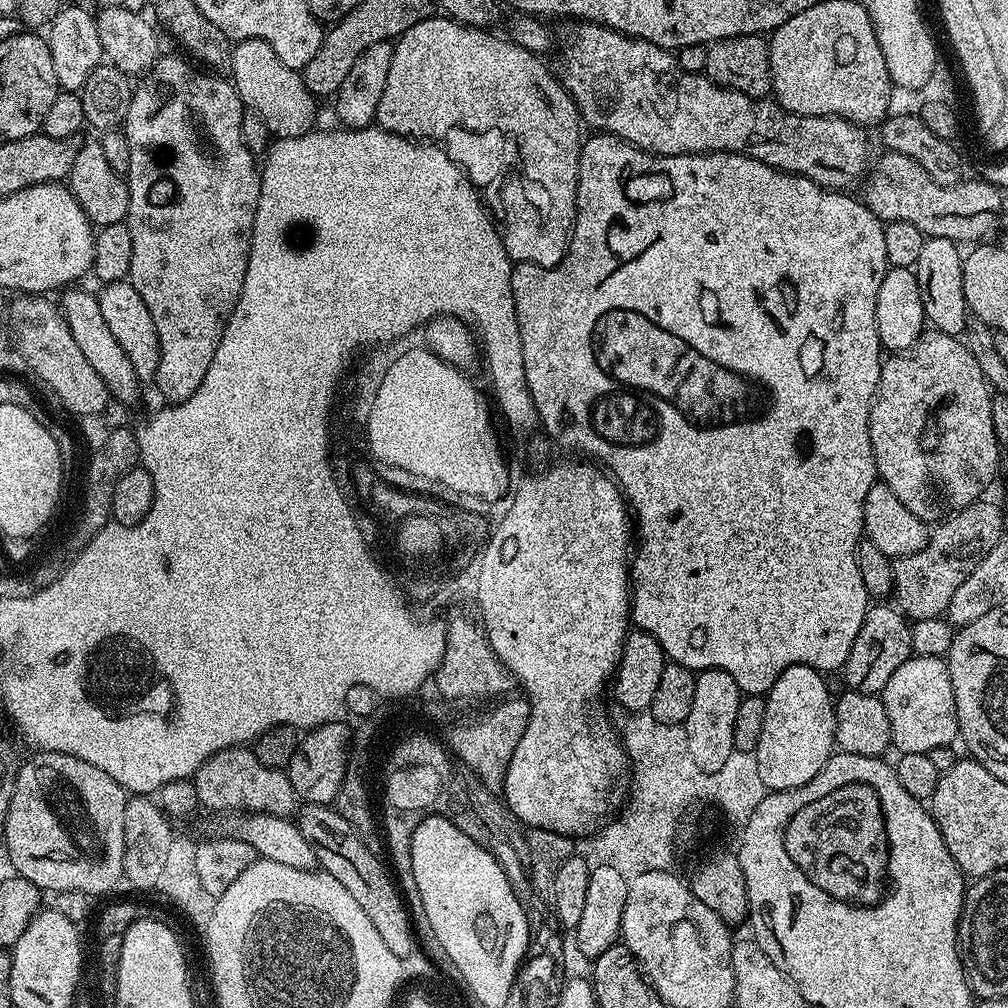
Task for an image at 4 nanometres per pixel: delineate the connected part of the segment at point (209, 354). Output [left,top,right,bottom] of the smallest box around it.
[122,55,260,405]

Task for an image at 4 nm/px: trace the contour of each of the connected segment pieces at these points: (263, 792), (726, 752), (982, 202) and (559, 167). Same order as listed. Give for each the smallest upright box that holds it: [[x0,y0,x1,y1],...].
[[194,747,298,817],[683,668,742,772],[862,151,1001,242],[375,14,582,268]]

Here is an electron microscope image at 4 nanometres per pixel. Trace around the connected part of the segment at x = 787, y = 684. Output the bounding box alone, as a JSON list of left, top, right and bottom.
[757,664,836,792]

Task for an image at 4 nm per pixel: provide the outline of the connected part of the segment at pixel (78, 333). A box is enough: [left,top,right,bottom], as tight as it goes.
[62,290,142,404]

